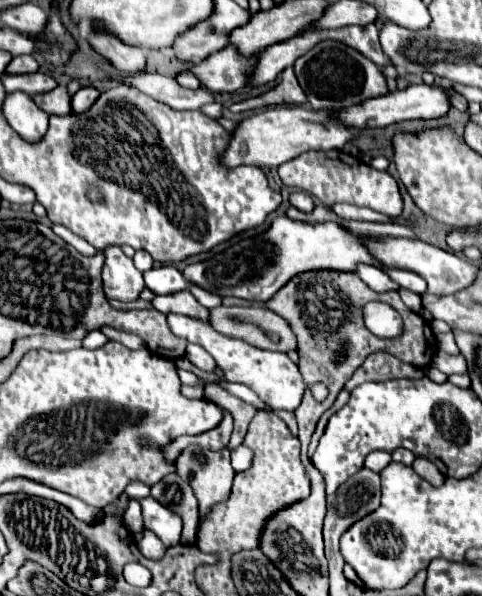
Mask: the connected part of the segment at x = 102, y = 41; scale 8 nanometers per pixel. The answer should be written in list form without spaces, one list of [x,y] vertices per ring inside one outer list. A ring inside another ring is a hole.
[[[90,32],[88,36],[90,46],[94,48],[96,54],[100,54],[112,68],[126,72],[126,74],[136,74],[146,68],[146,56],[140,48],[126,46],[114,36],[108,36],[106,32]]]

